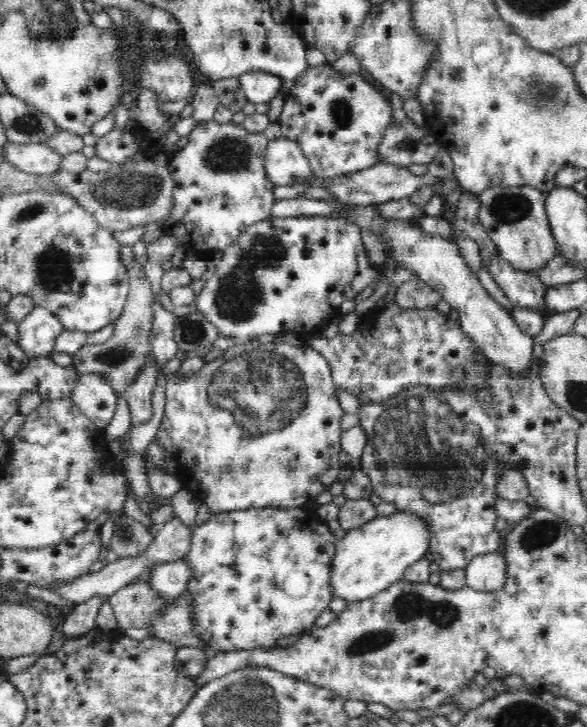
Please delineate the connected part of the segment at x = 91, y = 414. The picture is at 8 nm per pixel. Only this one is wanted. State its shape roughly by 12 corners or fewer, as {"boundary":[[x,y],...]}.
{"boundary":[[82,374],[70,399],[98,428],[109,426],[117,393]]}

